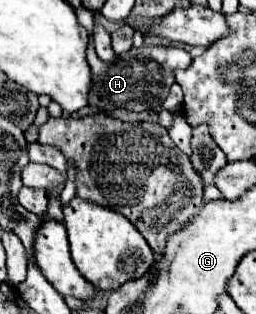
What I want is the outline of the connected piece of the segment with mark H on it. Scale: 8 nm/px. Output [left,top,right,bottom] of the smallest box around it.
[86,45,192,113]

